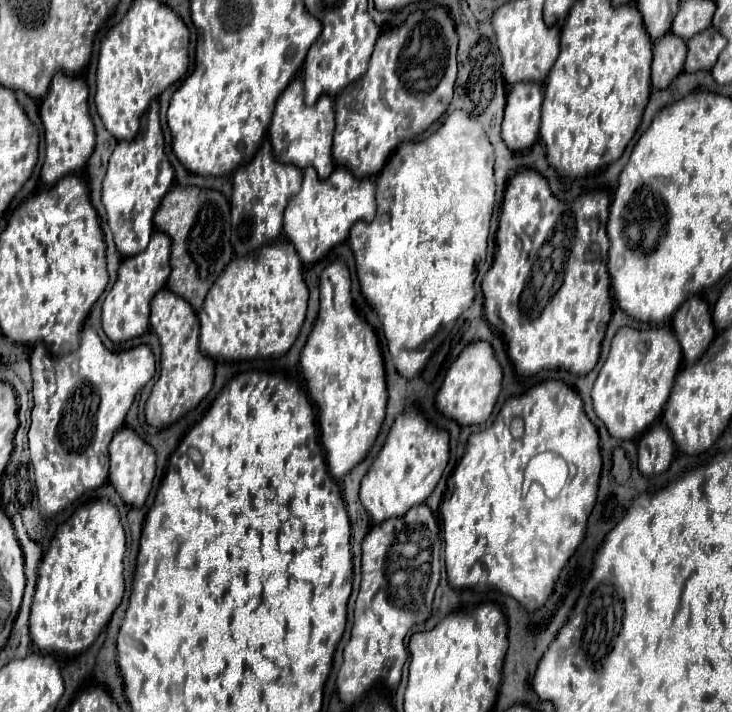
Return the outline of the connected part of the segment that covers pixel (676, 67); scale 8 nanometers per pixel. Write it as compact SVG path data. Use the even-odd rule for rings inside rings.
M665 34L653 44L653 74L651 84L657 90L667 88L681 72L687 58L687 44L675 34Z

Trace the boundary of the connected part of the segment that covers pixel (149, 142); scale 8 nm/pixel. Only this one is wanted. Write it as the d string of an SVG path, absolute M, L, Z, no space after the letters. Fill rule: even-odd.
M153 100L143 116L141 134L131 142L119 142L107 166L103 180L103 206L107 210L109 228L121 256L137 256L145 250L153 234L153 216L163 196L173 186L173 168L165 156L165 140L159 124L159 102Z

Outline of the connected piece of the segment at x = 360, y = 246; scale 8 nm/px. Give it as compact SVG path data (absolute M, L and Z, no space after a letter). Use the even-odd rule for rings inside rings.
M455 110L447 116L447 120L443 122L443 126L431 134L428 138L421 141L404 141L397 146L395 154L389 158L389 162L385 164L383 172L377 176L377 216L373 222L369 222L367 226L353 226L351 228L351 236L349 236L349 246L355 254L355 268L357 268L357 278L359 278L359 286L361 286L361 294L365 296L365 300L377 310L381 324L383 324L383 332L387 338L387 346L389 352L393 356L395 368L401 376L405 376L407 380L417 378L429 358L433 356L433 352L437 350L437 346L445 340L445 336L453 330L457 318L469 308L469 304L475 298L475 278L479 274L479 268L485 262L485 254L487 254L487 236L489 236L489 226L491 226L491 216L493 216L493 206L495 206L495 176L493 176L493 162L495 162L495 154L493 154L493 146L483 130L483 126L473 120L471 116L467 116L461 110Z

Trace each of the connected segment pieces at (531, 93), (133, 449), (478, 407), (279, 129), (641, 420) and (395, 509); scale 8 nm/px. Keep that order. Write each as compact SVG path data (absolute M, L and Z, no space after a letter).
M515 84L509 88L501 136L513 152L525 150L537 142L541 100L541 84Z
M121 428L111 444L109 444L109 456L111 456L111 470L109 470L109 482L117 490L117 494L123 498L127 506L141 508L151 492L153 478L155 478L155 450L145 444L135 430Z
M473 342L457 356L457 360L447 370L445 380L435 396L435 408L443 416L455 420L459 426L483 424L495 408L497 396L501 392L501 380L503 372L493 354L493 348L487 342Z
M295 78L277 100L275 114L273 114L273 120L269 126L269 140L271 140L273 152L277 156L277 162L293 164L297 168L313 166L317 170L317 174L321 176L321 180L327 180L335 168L335 162L331 156L333 130L335 130L333 100L329 100L329 96L325 96L325 100L319 100L313 108L305 108L301 78Z
M621 328L615 334L611 352L591 392L595 414L605 422L613 438L633 440L639 438L639 434L647 432L647 428L663 414L679 366L681 346L677 344L677 338L671 330Z
M417 408L403 412L395 420L385 446L381 448L361 484L361 502L365 504L365 510L369 512L373 524L405 516L413 506L425 502L437 486L447 460L449 434L431 426Z

